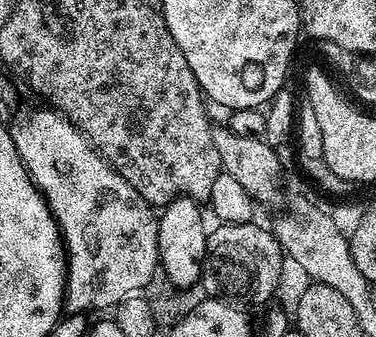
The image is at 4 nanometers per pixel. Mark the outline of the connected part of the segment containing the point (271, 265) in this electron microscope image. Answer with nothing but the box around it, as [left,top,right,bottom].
[201,221,285,304]

